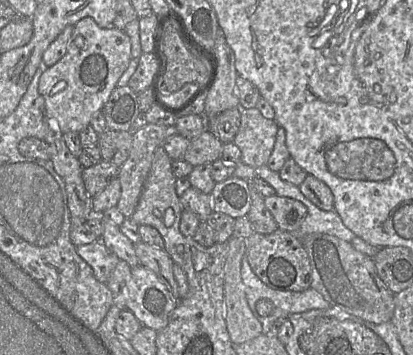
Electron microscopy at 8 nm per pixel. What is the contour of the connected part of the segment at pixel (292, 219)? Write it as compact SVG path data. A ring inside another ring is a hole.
M278 195L264 197L264 204L275 219L281 230L298 231L306 214L307 208L300 201Z

